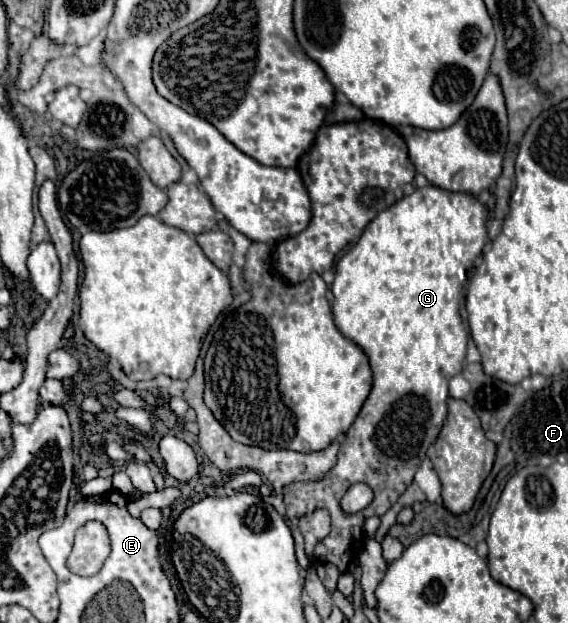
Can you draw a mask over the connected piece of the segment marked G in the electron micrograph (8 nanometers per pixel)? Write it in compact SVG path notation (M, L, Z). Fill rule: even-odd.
M428 184L422 190L404 196L368 222L360 240L336 264L336 280L332 284L334 322L338 330L358 344L370 358L374 384L358 418L340 444L336 466L318 482L292 482L284 486L288 516L306 516L316 508L326 508L332 516L330 536L314 550L314 558L320 562L330 562L340 570L346 570L360 550L364 520L370 516L382 516L404 494L424 462L428 446L440 434L446 418L448 382L454 374L462 372L467 353L468 333L462 326L458 296L468 270L488 240L486 222L488 210L472 194L448 192ZM356 482L364 482L374 490L374 502L362 512L348 516L340 512L340 496L344 496L344 492Z

